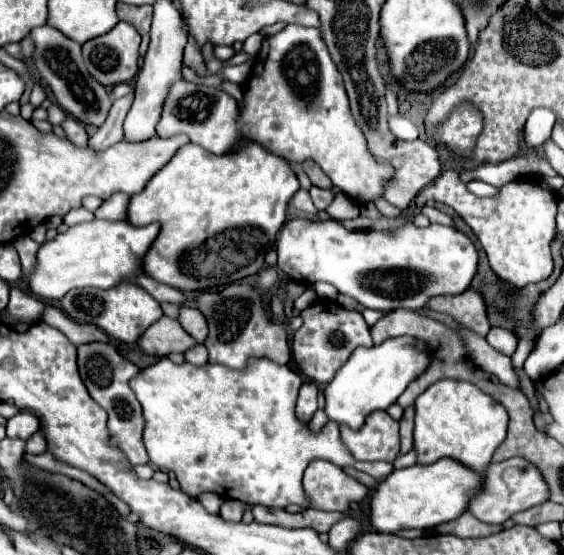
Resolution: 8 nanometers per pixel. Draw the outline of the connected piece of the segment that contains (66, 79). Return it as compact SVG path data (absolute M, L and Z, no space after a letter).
M53 27L33 29L31 39L35 41L35 55L33 55L35 67L41 73L41 77L49 83L61 109L87 125L101 127L109 115L111 97L109 97L109 91L87 73L87 67L81 61L81 45L67 39Z

